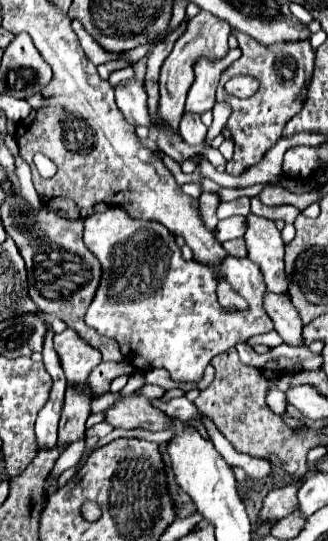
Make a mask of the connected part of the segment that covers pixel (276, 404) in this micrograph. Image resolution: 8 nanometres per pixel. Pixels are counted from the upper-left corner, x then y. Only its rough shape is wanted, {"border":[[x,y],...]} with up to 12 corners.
{"border":[[272,387],[268,403],[276,413],[284,415],[286,395]]}

